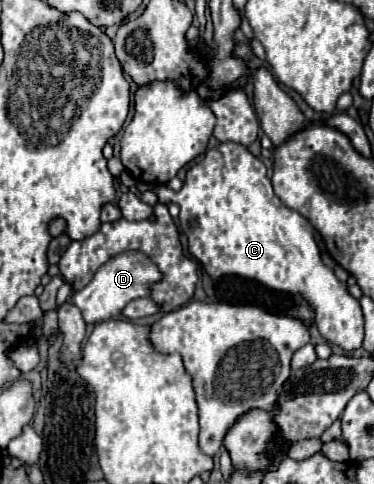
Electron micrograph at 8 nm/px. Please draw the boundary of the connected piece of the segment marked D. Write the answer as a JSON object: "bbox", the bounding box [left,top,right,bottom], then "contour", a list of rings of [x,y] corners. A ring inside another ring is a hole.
{"bbox":[72,251,164,323],"contour":[[[124,251],[116,257],[112,257],[108,263],[104,263],[92,277],[92,281],[78,293],[72,295],[74,305],[82,311],[82,317],[86,323],[100,323],[112,317],[118,317],[122,309],[140,297],[148,297],[152,287],[160,283],[164,273],[158,269],[158,265],[144,255],[142,251]]]}

